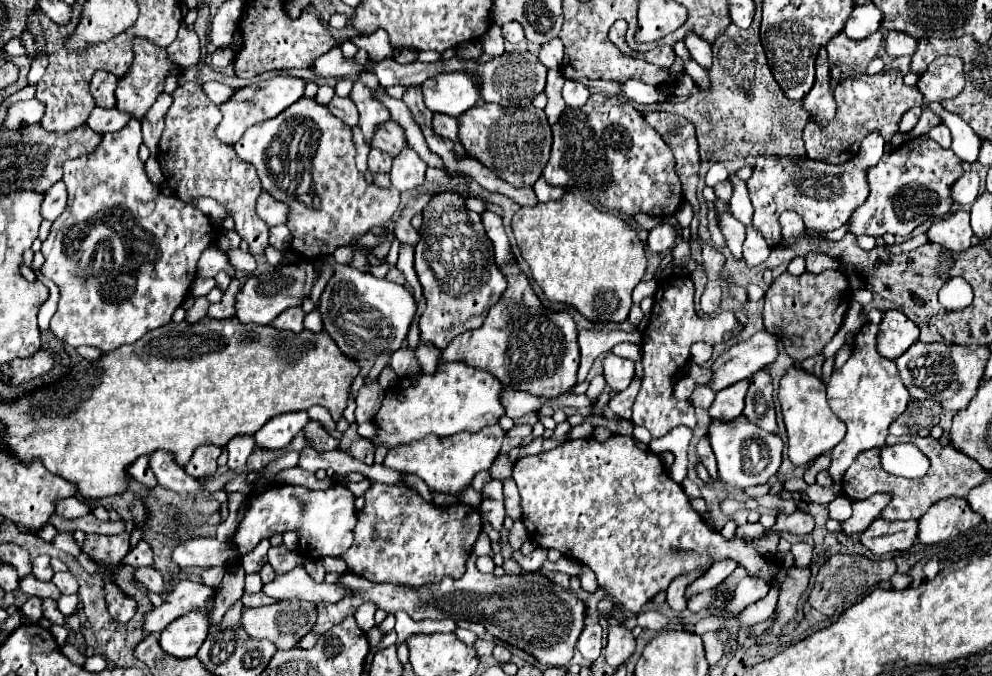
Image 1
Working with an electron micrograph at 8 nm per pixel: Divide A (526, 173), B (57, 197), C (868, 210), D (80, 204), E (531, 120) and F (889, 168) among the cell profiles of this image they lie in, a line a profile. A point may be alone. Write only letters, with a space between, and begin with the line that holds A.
A E
B
C F
D

